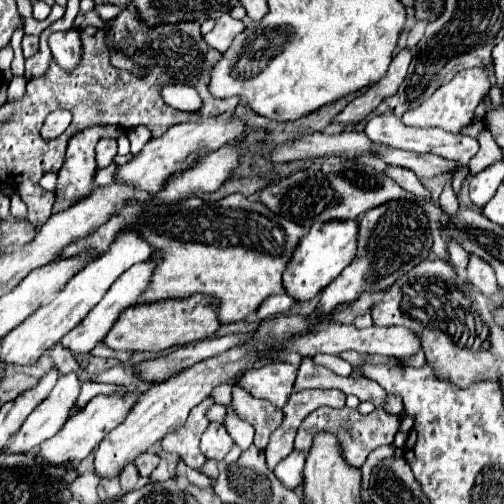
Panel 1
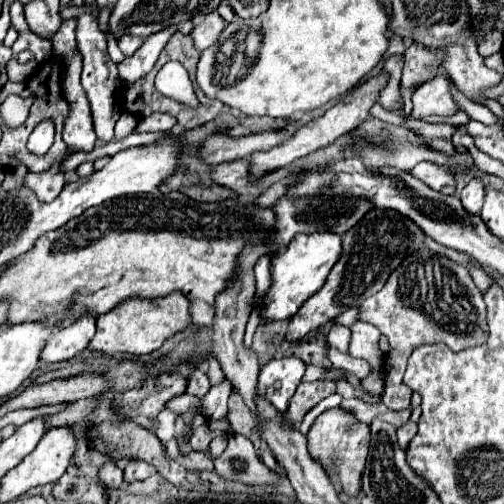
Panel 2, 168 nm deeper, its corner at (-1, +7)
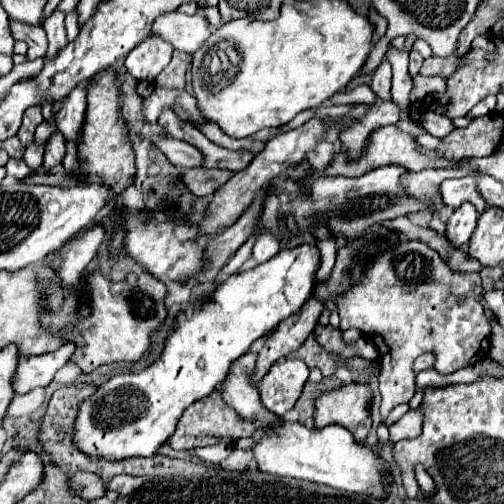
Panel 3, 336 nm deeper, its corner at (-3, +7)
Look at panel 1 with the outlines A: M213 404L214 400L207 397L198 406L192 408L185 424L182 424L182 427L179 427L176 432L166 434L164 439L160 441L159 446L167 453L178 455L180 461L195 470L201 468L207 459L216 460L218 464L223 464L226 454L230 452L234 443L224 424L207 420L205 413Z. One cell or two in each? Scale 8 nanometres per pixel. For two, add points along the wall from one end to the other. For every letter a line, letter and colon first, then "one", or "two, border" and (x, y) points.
A: two, border (210, 422), (199, 441), (199, 449), (207, 458)

